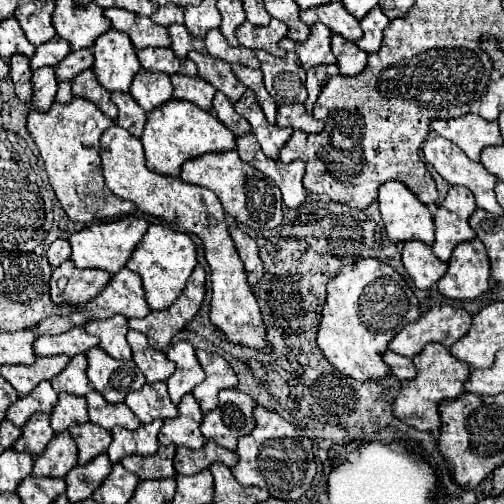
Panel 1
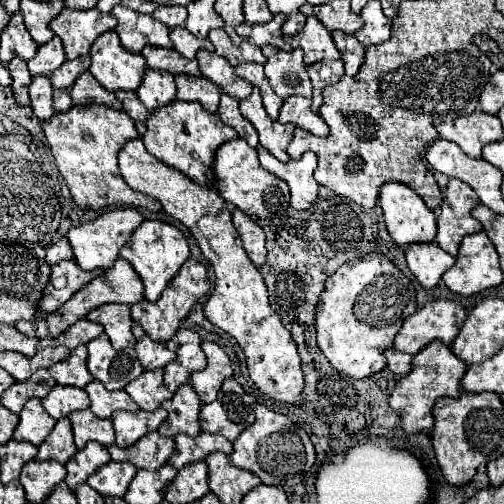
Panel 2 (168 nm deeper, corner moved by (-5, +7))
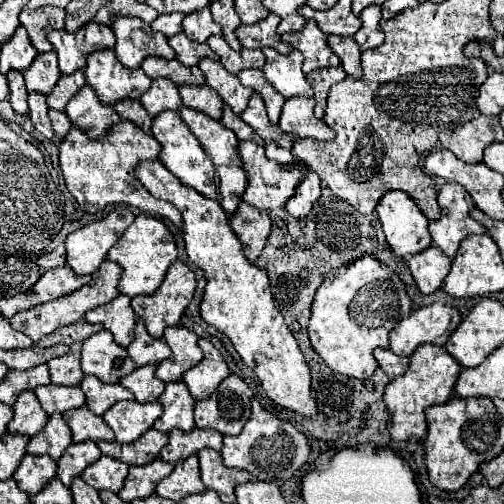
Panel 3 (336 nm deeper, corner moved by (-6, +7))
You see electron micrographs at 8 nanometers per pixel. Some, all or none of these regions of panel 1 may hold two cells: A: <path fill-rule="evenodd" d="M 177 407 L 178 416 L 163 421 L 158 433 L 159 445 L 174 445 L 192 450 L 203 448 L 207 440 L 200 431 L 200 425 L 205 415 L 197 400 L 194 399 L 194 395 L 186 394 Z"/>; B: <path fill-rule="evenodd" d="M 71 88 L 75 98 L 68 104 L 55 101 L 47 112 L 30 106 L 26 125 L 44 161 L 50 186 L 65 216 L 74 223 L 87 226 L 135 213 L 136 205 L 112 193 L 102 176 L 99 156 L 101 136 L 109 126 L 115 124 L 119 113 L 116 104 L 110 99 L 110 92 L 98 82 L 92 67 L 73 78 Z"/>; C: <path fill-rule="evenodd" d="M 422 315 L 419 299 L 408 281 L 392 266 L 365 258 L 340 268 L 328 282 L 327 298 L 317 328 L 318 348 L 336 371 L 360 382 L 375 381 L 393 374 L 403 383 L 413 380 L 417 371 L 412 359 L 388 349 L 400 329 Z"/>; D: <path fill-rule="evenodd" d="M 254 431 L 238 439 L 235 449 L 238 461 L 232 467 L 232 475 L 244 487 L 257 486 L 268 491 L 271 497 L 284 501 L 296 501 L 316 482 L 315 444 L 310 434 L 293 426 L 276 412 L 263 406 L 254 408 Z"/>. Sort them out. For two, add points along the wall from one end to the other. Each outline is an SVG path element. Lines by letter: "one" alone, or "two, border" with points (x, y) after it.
A: one
B: two, border (74, 96), (77, 95), (89, 99), (114, 121)
C: two, border (389, 349), (381, 357), (391, 372)
D: one

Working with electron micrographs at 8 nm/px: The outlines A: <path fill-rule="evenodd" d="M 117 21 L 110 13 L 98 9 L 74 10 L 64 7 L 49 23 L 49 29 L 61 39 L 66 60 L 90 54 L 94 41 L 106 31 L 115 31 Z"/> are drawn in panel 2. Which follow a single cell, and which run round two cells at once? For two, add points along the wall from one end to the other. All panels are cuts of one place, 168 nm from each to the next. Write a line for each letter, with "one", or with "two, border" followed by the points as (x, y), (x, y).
A: one

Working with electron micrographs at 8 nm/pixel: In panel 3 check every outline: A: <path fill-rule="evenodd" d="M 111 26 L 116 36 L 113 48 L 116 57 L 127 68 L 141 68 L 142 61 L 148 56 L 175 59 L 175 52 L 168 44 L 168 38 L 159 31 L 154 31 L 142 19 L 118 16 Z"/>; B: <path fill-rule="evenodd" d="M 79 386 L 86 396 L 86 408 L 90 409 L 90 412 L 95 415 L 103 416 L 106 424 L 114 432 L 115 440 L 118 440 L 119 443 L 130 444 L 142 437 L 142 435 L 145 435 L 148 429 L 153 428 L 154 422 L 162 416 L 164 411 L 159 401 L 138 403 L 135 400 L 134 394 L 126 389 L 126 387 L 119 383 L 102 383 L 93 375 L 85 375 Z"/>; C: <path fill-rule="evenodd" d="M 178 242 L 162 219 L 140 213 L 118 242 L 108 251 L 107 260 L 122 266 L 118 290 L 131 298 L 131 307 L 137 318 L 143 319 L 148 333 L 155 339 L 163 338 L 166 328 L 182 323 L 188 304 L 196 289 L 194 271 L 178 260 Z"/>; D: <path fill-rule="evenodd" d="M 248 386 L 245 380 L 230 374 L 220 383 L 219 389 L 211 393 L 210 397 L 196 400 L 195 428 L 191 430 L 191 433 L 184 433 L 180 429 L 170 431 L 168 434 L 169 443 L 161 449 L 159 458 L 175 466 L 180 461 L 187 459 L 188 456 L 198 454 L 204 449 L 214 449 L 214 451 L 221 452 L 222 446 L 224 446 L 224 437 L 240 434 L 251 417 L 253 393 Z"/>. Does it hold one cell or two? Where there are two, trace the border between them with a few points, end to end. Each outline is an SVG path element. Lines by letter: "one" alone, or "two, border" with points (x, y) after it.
A: one
B: two, border (134, 400), (118, 400), (102, 415)
C: two, border (177, 260), (167, 269), (161, 283), (153, 292), (131, 298)
D: two, border (195, 427), (213, 428), (225, 435)

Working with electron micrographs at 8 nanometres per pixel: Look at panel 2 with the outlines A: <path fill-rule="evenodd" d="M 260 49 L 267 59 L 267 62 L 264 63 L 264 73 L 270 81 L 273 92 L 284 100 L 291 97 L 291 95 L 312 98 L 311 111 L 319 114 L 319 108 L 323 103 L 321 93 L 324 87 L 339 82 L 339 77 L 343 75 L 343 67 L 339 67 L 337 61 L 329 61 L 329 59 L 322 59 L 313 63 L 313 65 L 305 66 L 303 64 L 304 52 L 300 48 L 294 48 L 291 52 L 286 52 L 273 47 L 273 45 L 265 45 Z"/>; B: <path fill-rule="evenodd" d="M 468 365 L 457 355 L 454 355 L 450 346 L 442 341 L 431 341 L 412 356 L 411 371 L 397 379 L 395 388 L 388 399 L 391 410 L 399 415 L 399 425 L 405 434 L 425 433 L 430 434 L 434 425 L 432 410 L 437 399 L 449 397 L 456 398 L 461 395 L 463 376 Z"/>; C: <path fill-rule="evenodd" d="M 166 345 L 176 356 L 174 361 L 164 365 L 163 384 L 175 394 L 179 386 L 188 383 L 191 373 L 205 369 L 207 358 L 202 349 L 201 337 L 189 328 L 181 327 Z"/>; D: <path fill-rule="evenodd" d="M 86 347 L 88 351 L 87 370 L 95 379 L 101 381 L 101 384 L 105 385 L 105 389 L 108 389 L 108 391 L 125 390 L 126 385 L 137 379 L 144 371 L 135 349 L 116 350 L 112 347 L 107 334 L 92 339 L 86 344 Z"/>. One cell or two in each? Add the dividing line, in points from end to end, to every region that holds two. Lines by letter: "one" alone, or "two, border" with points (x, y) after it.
A: two, border (306, 66), (310, 82), (312, 97)
B: one
C: one
D: one

